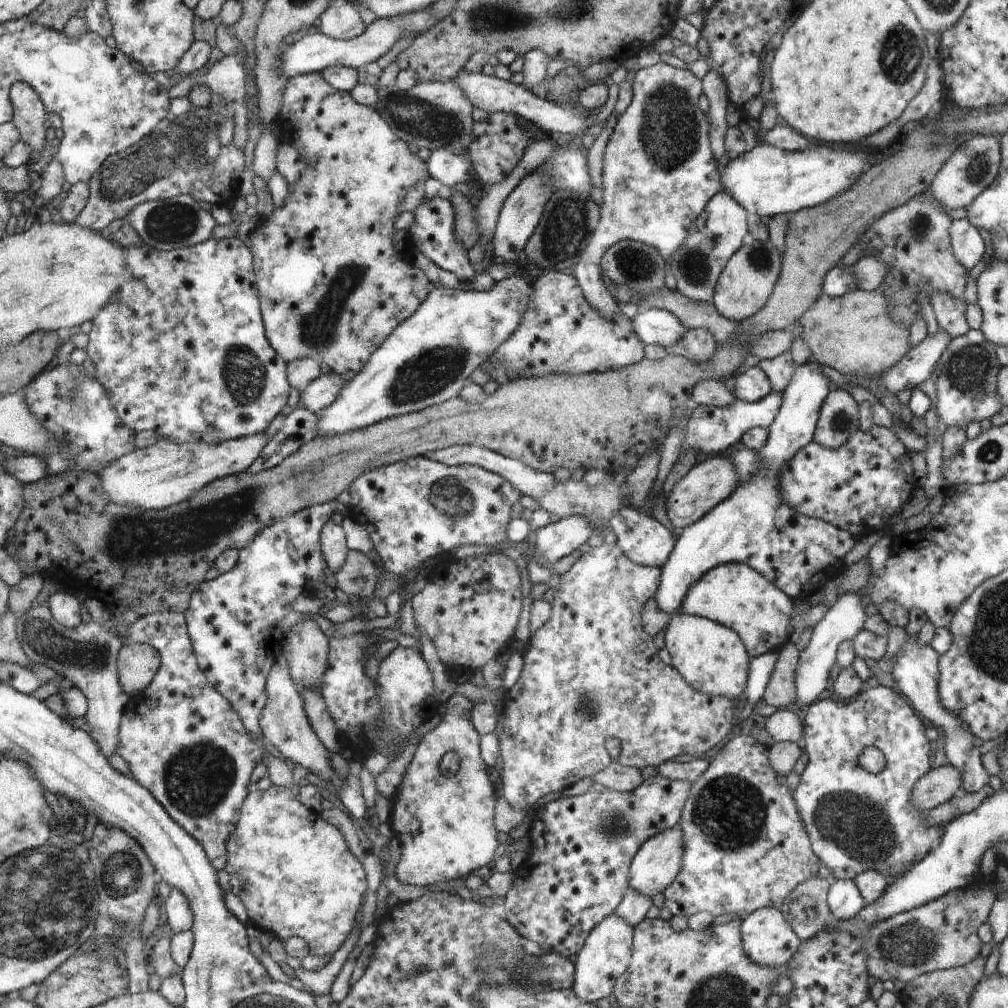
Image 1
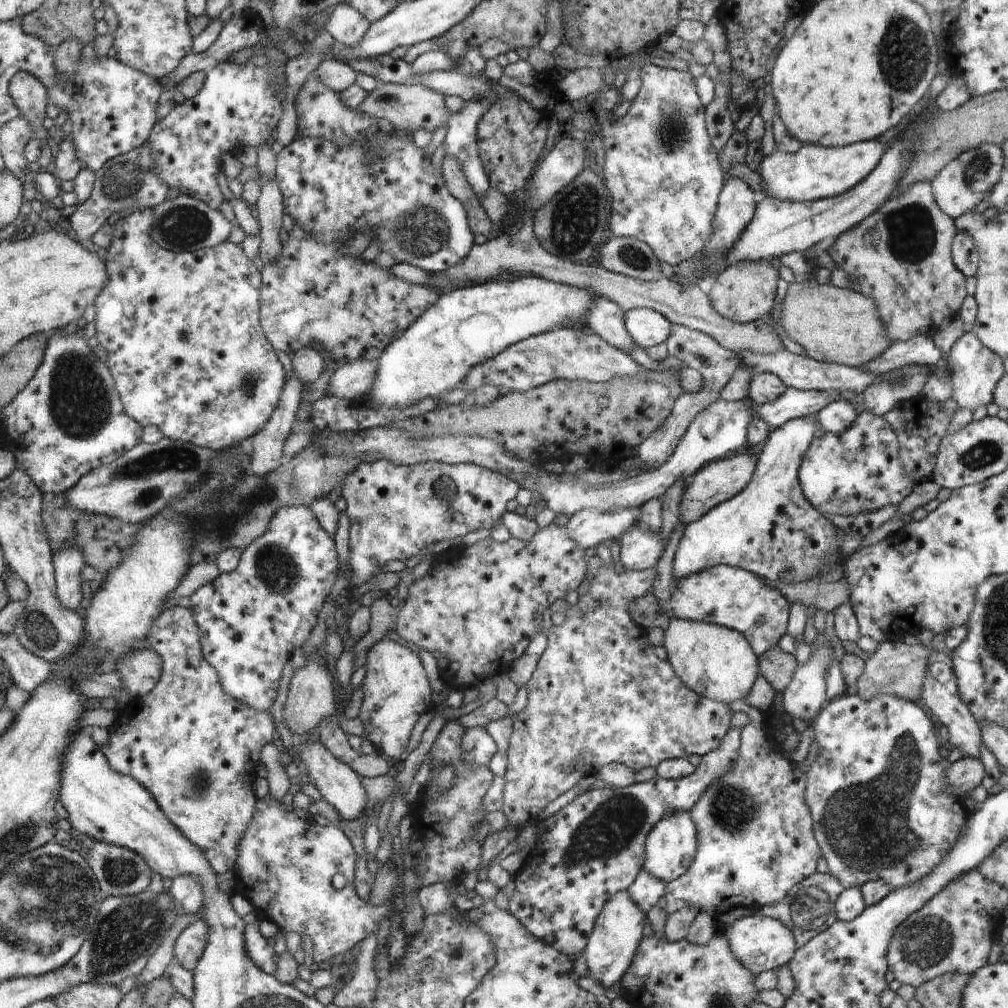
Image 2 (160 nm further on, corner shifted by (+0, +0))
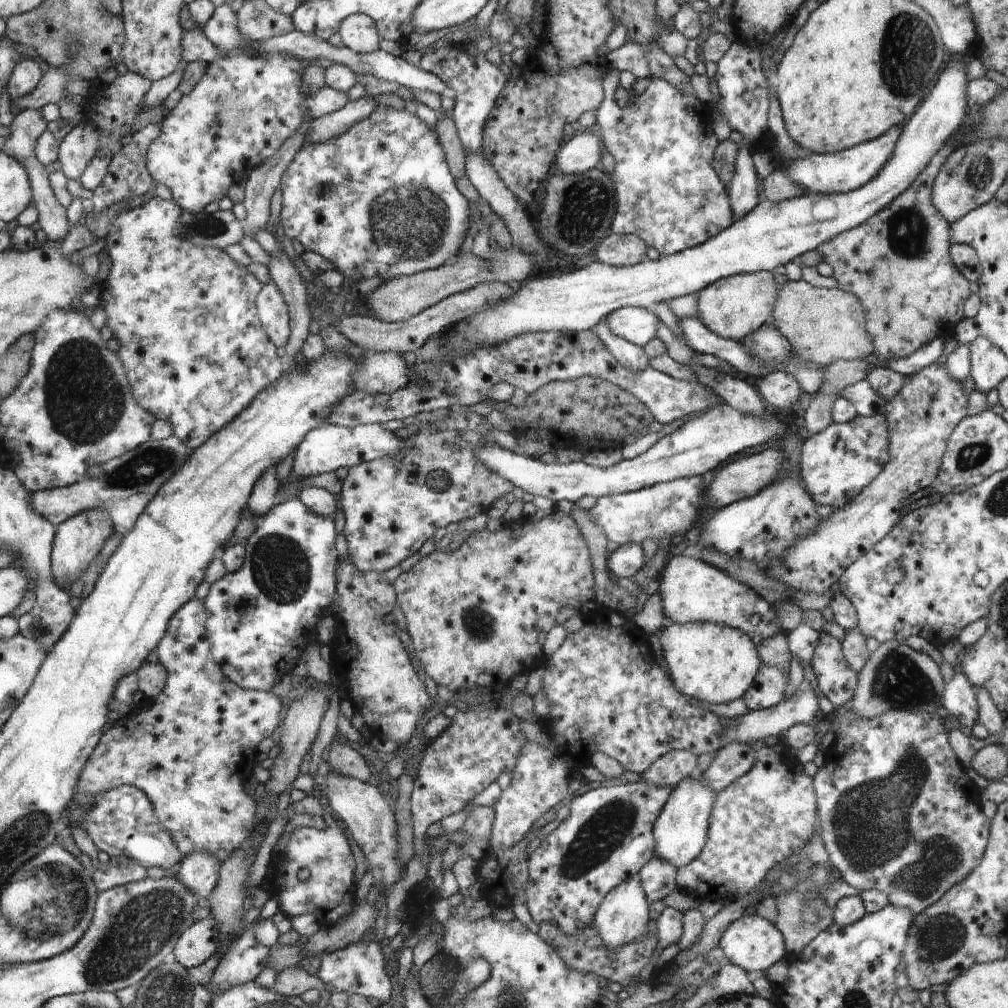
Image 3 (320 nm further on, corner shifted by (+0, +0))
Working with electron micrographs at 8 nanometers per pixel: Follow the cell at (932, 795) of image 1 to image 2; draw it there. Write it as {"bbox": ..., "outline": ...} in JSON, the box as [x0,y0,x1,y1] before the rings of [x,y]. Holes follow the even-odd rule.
{"bbox":[946,756,985,798],"outline":[[[969,756],[951,763],[949,773],[946,773],[950,788],[961,798],[968,791],[982,785],[984,775],[985,769],[982,761]]]}

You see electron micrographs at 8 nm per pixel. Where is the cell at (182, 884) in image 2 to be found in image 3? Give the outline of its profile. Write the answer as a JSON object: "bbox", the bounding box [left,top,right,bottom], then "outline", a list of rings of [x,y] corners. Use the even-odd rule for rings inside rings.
{"bbox":[175,852,221,898],"outline":[[[195,852],[184,856],[175,867],[181,879],[198,898],[208,898],[217,886],[221,872],[221,860],[207,852]]]}

